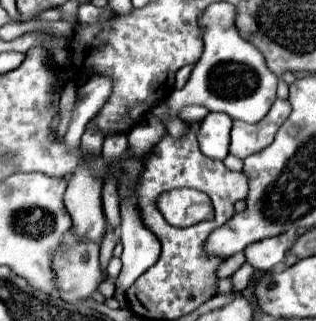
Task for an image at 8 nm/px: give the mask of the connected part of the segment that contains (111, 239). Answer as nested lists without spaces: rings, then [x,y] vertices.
[[[107,231],[107,237],[101,241],[101,255],[99,255],[101,257],[101,271],[103,271],[105,277],[107,277],[107,263],[111,259],[111,253],[113,253],[115,243],[117,243],[115,233],[113,231]]]

